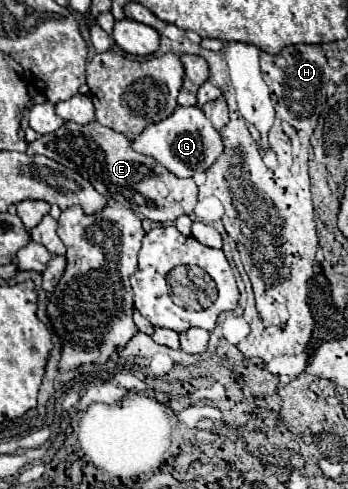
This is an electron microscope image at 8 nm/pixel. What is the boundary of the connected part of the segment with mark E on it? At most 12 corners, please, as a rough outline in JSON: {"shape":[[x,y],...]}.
{"shape":[[96,120],[30,142],[154,222],[196,208],[192,178]]}

